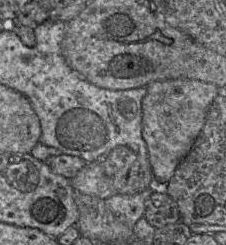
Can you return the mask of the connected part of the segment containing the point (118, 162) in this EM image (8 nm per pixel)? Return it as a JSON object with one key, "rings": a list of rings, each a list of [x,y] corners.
{"rings":[[[117,146],[101,159],[104,171],[113,182],[115,194],[133,195],[149,188],[155,179],[148,159],[139,159],[138,155],[128,146]]]}

